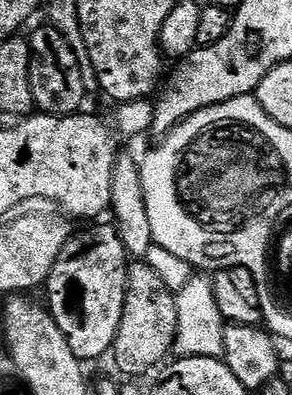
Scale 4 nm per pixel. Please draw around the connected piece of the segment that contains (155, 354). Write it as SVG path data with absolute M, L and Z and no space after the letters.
M136 260L128 268L125 311L113 346L115 365L127 379L139 379L135 377L149 372L154 365L162 366L168 360L167 352L170 354L174 350L175 336L178 334L175 300L176 294L171 293L169 287L165 287L165 282L157 276L153 267L147 265L146 260Z

